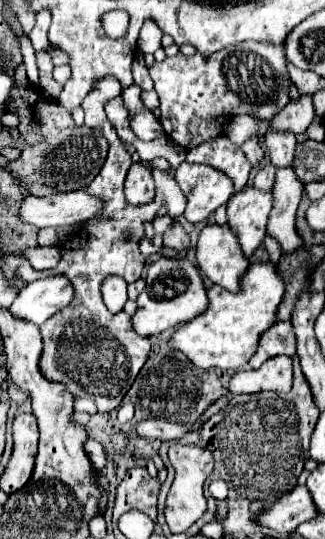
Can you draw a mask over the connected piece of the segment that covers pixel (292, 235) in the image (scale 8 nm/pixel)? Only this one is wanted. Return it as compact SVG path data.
M284 166L276 168L276 180L272 192L276 202L268 218L268 234L280 242L284 252L298 250L302 246L302 240L296 234L294 218L304 192L304 184L296 178L296 172L290 166Z

